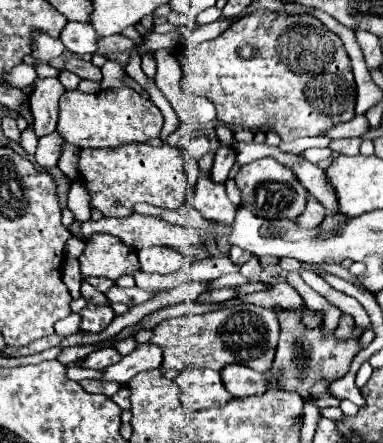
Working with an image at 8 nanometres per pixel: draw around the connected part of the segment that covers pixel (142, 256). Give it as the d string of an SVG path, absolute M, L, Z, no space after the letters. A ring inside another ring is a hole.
M153 246L147 250L139 252L139 262L141 262L141 270L143 272L157 272L157 274L171 274L177 268L181 268L183 264L187 264L187 260L171 250L171 248L163 248L163 246Z

